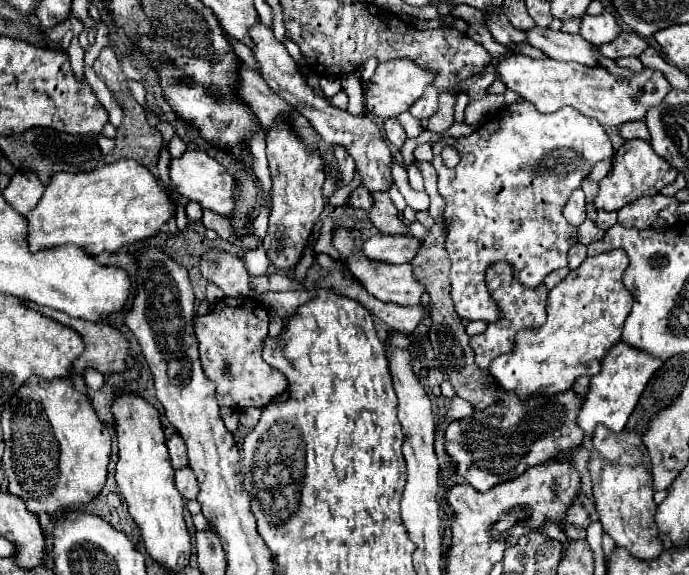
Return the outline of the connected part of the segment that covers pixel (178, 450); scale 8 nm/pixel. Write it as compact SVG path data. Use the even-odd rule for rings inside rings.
M173 433L167 441L167 447L169 447L169 455L171 455L171 465L173 469L181 469L181 467L187 467L189 459L187 459L187 453L185 453L185 443L183 439Z

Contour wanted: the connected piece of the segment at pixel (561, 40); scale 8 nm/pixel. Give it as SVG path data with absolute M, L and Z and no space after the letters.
M529 29L525 31L529 43L541 49L555 61L577 61L585 67L601 67L599 53L595 53L593 45L587 43L581 35L569 35L551 29Z

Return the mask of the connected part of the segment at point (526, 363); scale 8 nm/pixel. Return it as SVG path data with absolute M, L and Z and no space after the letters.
M623 249L597 257L587 257L579 269L569 271L567 279L549 291L547 323L541 329L517 333L515 351L499 355L489 371L495 381L515 391L521 399L531 395L553 395L571 389L577 377L597 375L603 355L621 339L623 323L633 307L633 295L623 285L623 271L629 259Z

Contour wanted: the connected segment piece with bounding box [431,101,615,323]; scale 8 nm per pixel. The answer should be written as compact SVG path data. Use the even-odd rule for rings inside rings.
M527 101L511 103L501 109L469 137L445 137L433 143L431 163L439 175L437 191L447 203L443 213L447 227L445 249L451 259L451 297L459 317L487 323L499 319L499 307L485 287L485 269L495 261L509 261L517 279L531 289L541 285L551 271L567 267L567 251L573 243L577 243L577 227L567 223L563 207L567 205L571 193L581 187L581 181L591 173L593 165L603 159L613 159L613 153L609 135L595 119L581 115L571 107L543 115ZM445 143L453 145L461 155L455 169L447 169L443 165L441 149Z

